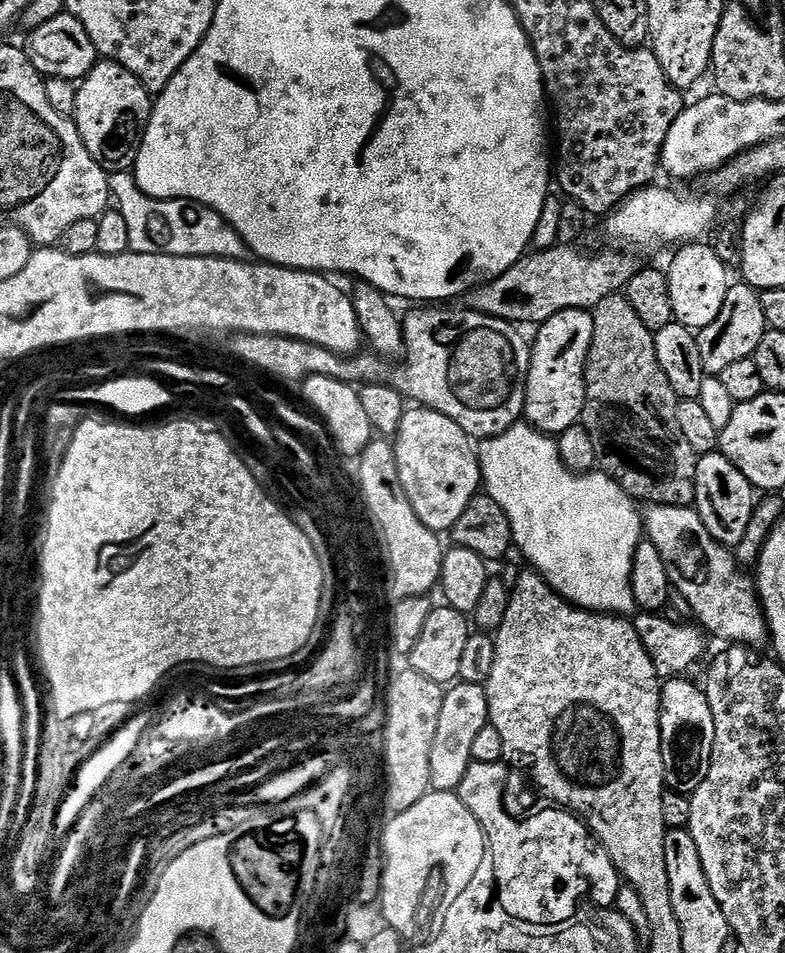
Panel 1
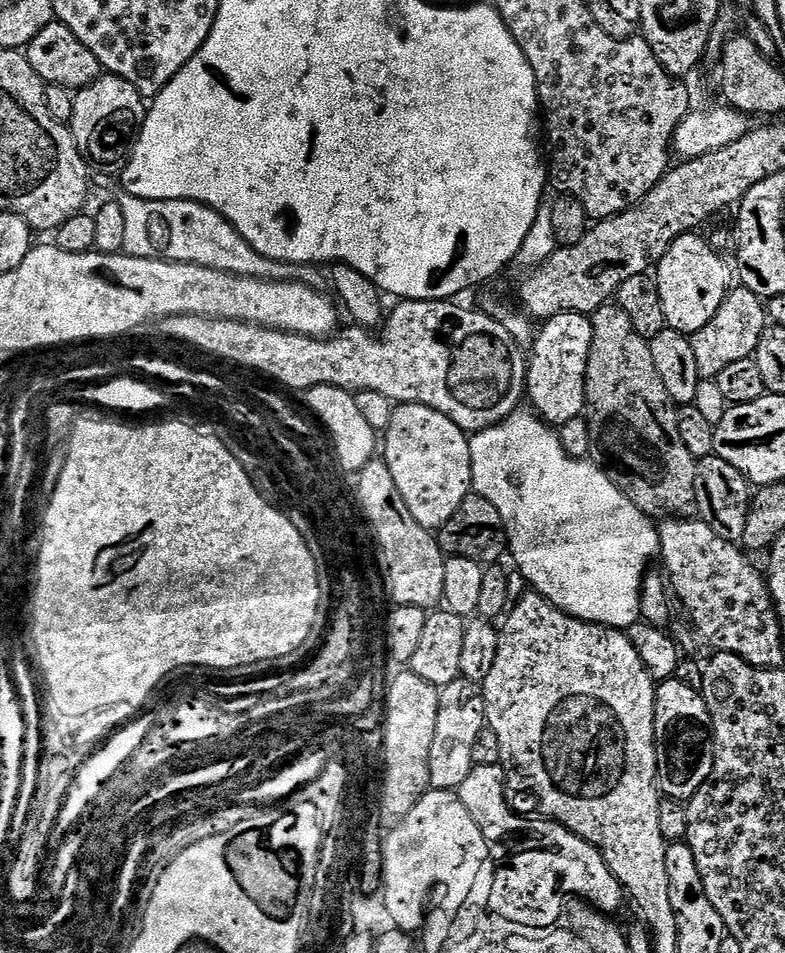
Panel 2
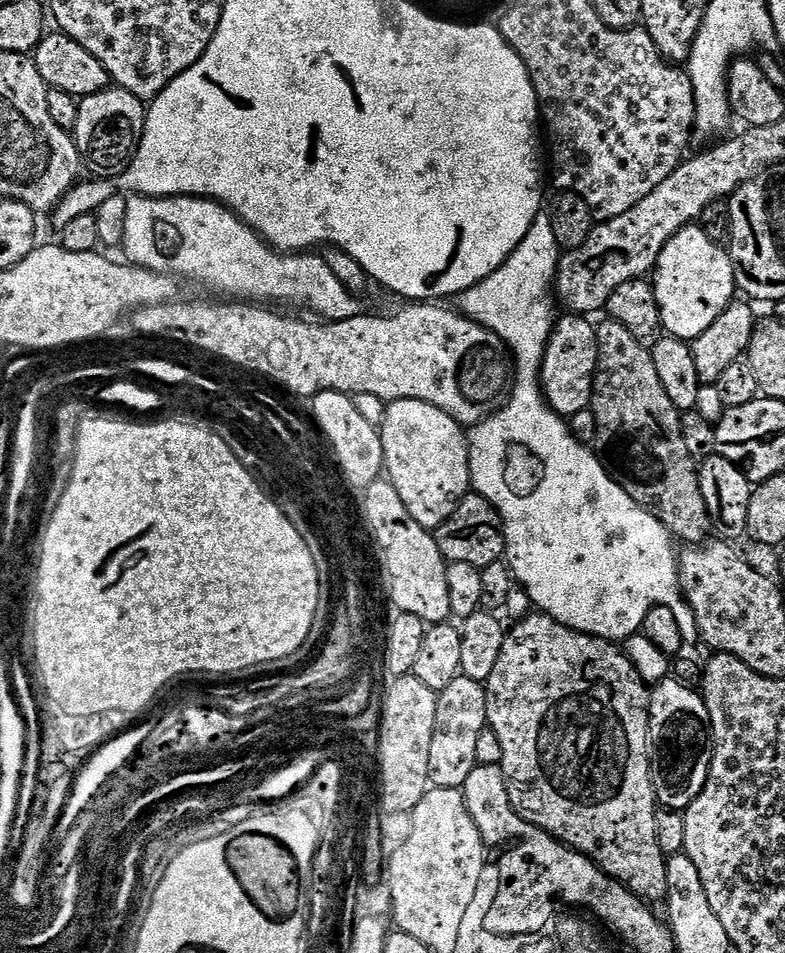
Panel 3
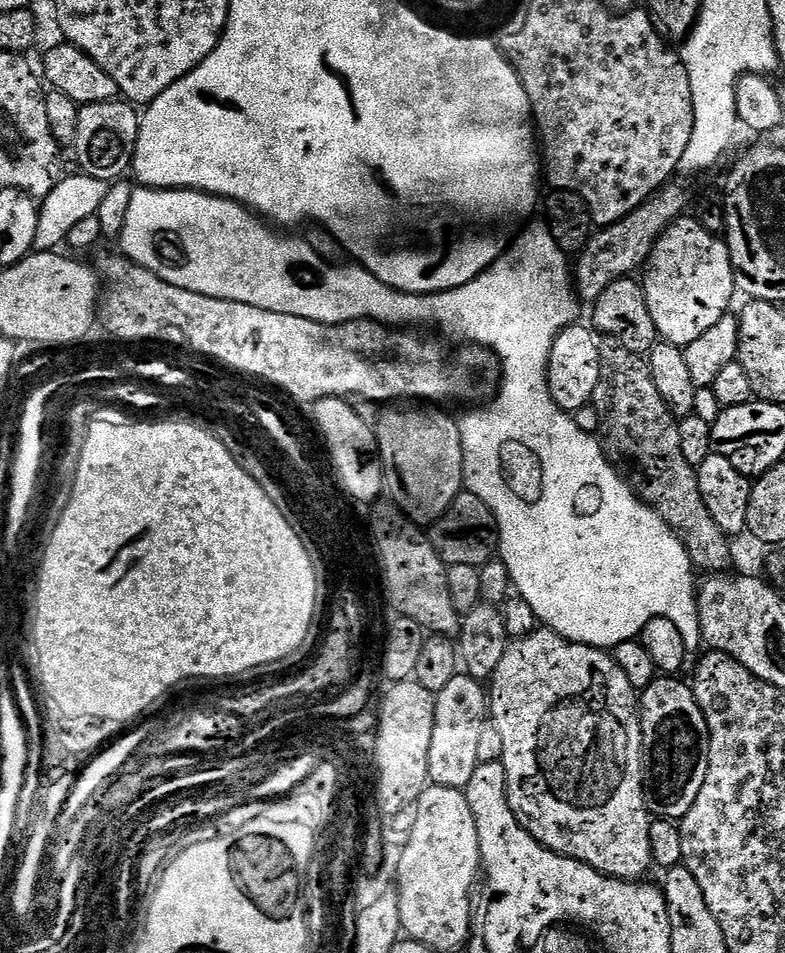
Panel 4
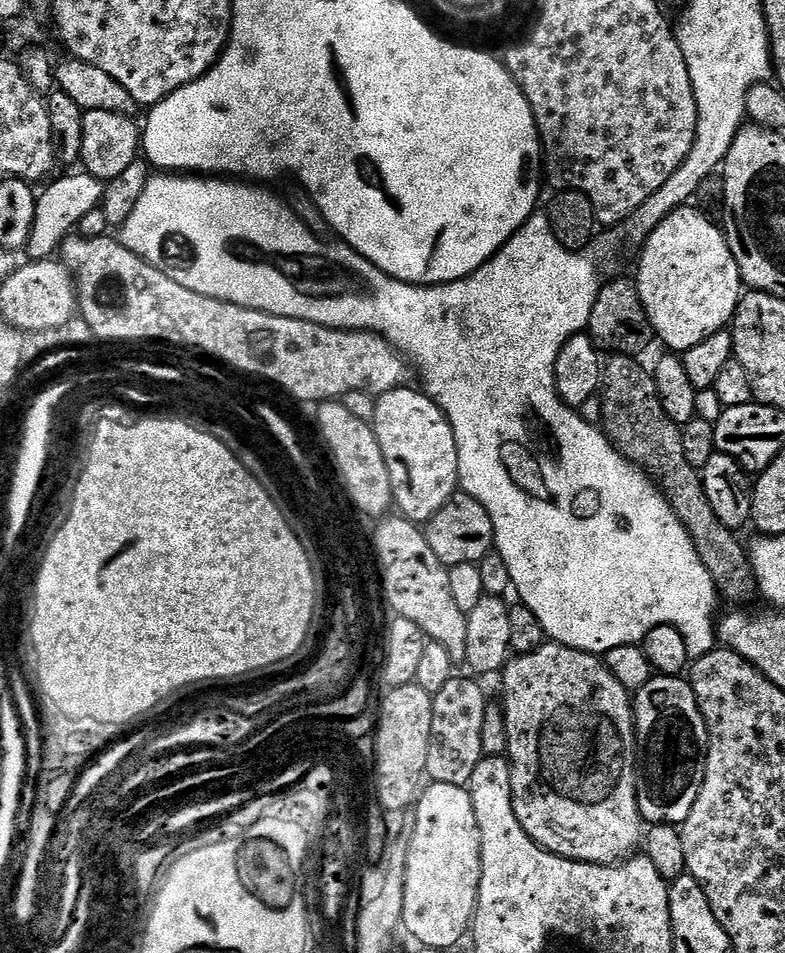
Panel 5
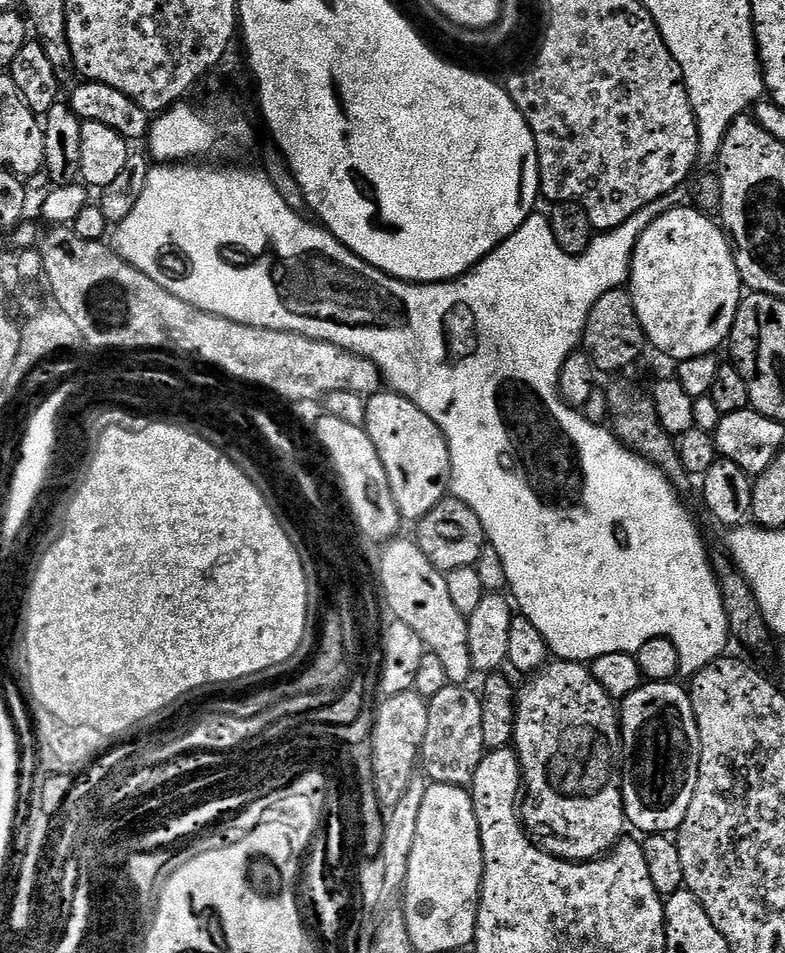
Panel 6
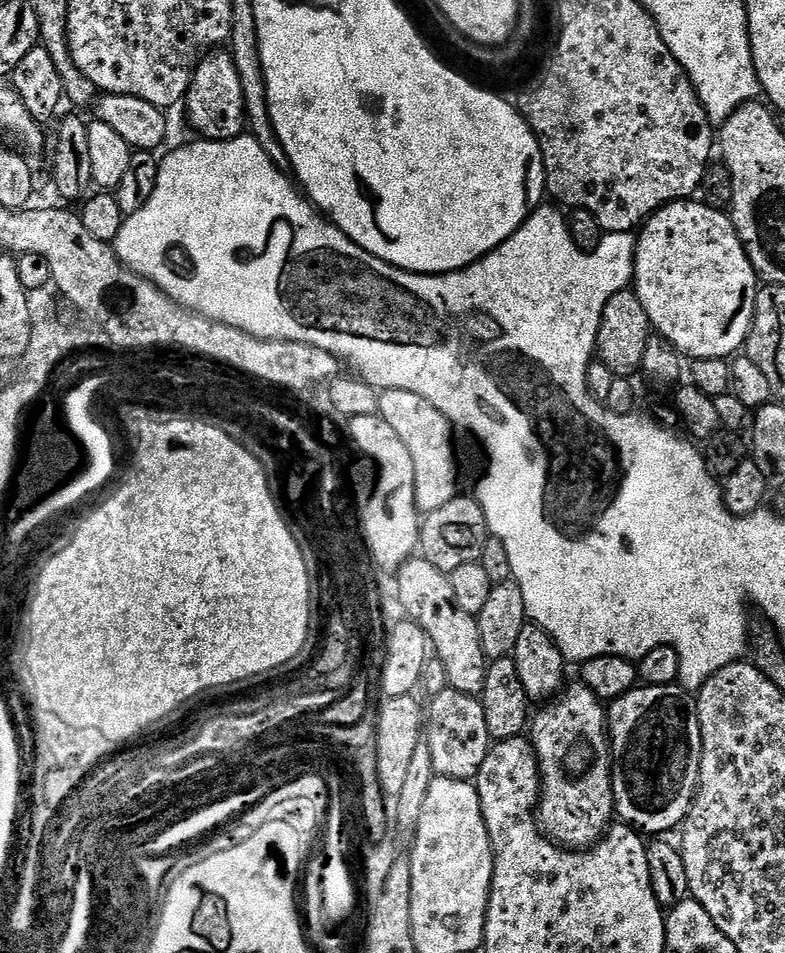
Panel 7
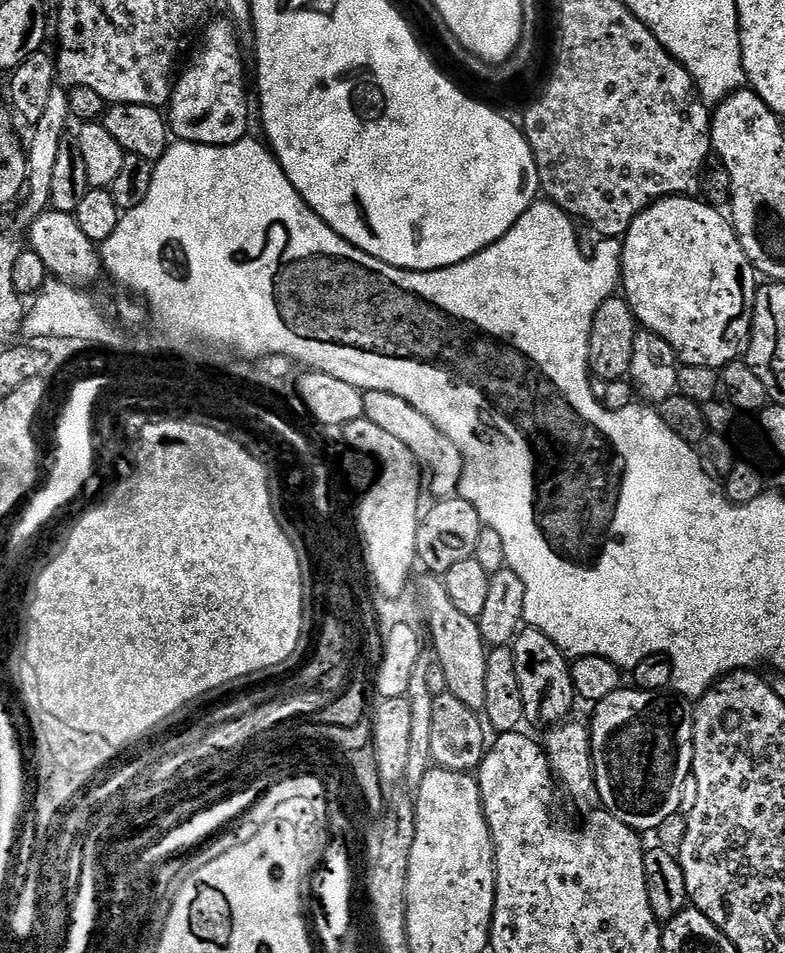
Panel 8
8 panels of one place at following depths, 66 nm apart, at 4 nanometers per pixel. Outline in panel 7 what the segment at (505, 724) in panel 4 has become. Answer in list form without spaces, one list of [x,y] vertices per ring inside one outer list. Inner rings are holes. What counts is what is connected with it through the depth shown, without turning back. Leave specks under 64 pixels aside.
[[[569,683],[540,713],[530,720],[530,739],[540,767],[540,803],[536,805],[536,823],[553,844],[569,850],[591,848],[614,820],[612,797],[612,749],[608,743],[608,714],[605,705],[585,684]]]

